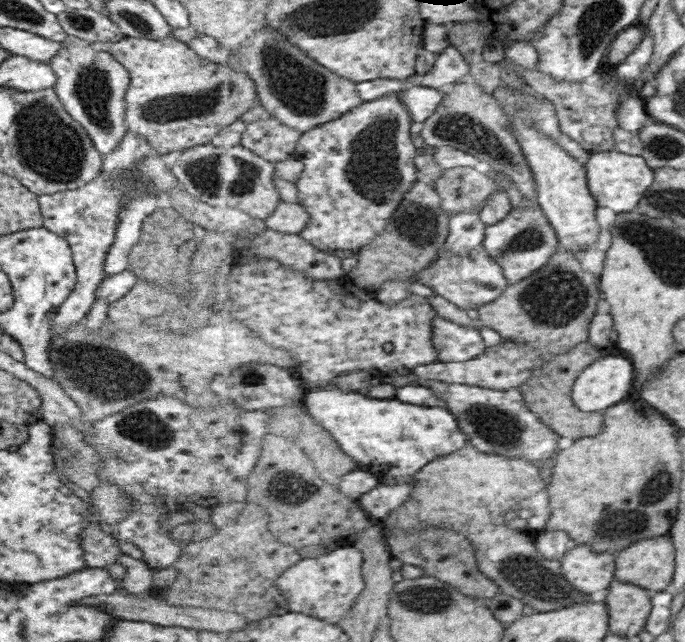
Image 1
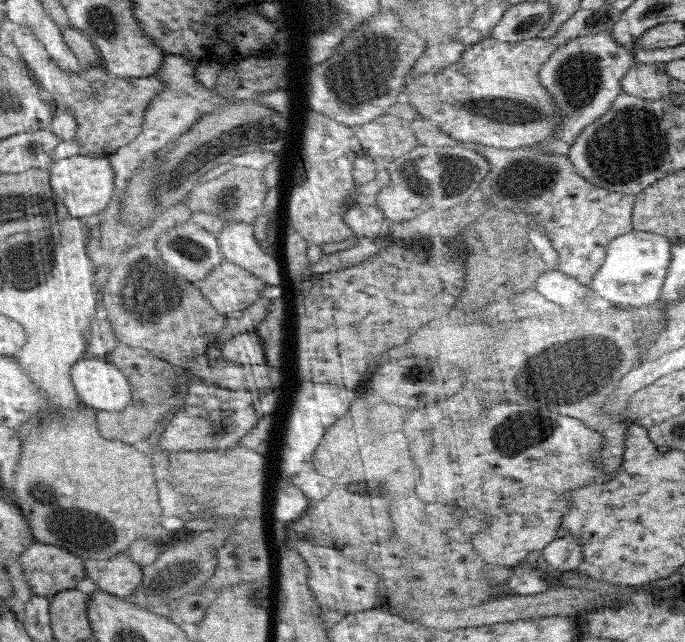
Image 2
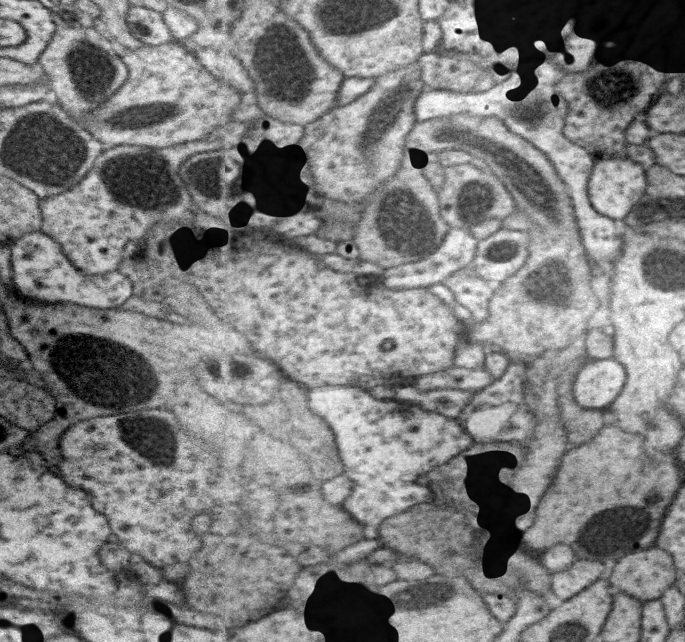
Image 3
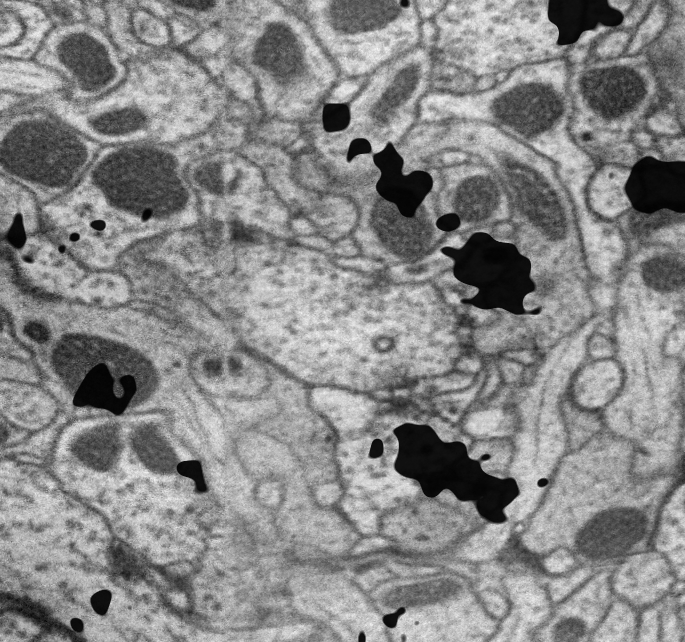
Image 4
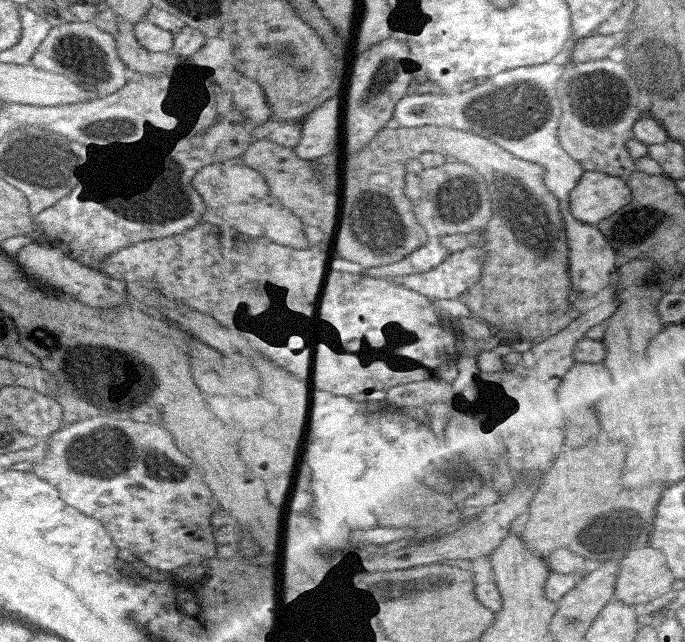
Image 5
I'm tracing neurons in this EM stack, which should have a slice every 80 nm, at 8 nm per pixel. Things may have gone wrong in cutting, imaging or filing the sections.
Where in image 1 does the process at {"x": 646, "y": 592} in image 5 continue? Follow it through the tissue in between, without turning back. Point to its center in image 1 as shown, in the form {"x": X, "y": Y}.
{"x": 652, "y": 563}

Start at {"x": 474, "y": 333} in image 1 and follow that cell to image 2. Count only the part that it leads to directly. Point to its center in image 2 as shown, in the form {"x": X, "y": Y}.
{"x": 243, "y": 350}

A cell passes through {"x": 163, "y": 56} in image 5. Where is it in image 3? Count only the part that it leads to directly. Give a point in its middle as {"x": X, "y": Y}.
{"x": 113, "y": 5}

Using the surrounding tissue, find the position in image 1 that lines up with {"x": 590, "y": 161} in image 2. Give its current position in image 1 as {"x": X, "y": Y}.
{"x": 81, "y": 162}

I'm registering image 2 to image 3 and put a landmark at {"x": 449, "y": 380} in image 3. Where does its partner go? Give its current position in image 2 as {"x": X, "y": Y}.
{"x": 265, "y": 382}

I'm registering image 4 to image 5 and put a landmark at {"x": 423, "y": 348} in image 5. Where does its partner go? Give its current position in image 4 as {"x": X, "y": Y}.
{"x": 441, "y": 345}

